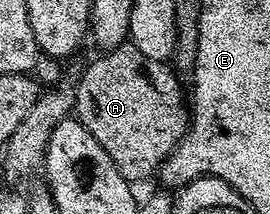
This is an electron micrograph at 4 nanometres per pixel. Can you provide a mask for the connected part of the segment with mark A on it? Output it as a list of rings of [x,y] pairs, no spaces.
[[[131,45],[113,47],[100,53],[100,56],[80,75],[80,83],[75,84],[76,106],[75,118],[106,149],[110,161],[122,173],[129,183],[139,184],[139,179],[148,179],[157,174],[165,157],[180,144],[184,134],[188,132],[190,107],[186,102],[186,91],[180,88],[181,76],[167,62],[146,57],[146,53],[138,53]]]

